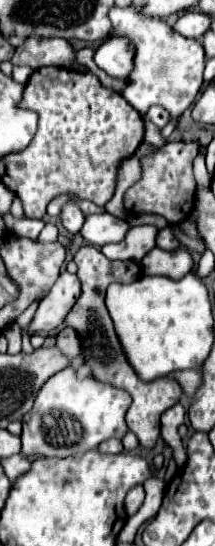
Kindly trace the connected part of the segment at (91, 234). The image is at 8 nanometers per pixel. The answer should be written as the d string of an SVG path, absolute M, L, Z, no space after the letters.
M103 213L103 215L89 215L85 219L85 225L81 229L81 235L85 237L85 241L89 241L91 245L97 245L97 247L103 247L107 243L117 243L121 241L127 231L129 231L129 223L115 217L115 215L109 215L109 213Z

